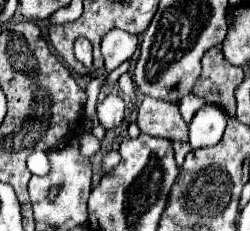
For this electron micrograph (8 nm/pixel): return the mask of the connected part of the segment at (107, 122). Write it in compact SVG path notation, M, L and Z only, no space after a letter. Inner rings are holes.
M108 94L102 104L96 108L98 122L104 130L114 130L124 118L124 100L118 94Z

